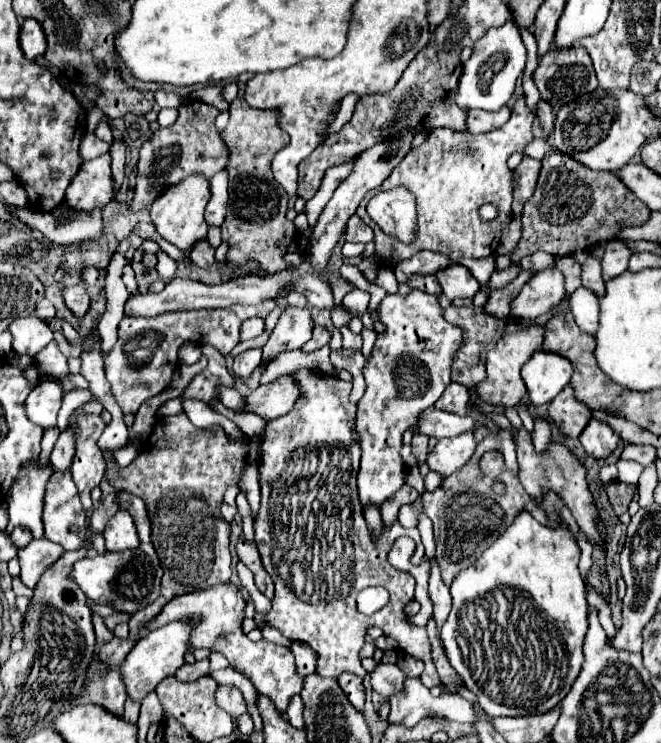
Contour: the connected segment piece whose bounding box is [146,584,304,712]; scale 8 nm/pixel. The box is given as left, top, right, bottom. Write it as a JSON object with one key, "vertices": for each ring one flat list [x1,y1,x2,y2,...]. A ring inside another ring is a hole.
{"vertices":[[220,584,220,586,212,586,212,588,206,588,206,590,200,590,200,592,190,592,190,594,182,594,174,600,170,600,162,612,150,620,146,624,148,630,156,630,164,624,170,624,170,622,188,622,190,624,190,646,192,648,208,648,208,650,216,650,216,652,222,652,230,666,236,668,238,672,246,674,254,688,268,696,276,708,280,712,286,710,288,706,288,700,290,696,294,694,300,694,302,690,302,684,304,684,304,676,300,676,296,672,296,664,294,664,294,656,289,648,279,646,278,644,272,644,268,640,258,640,258,642,252,642,250,638,246,638,246,634,242,632,242,620,244,620,244,598,240,596,238,588,232,586,232,584],[194,618,200,618,200,622,194,622]]}

